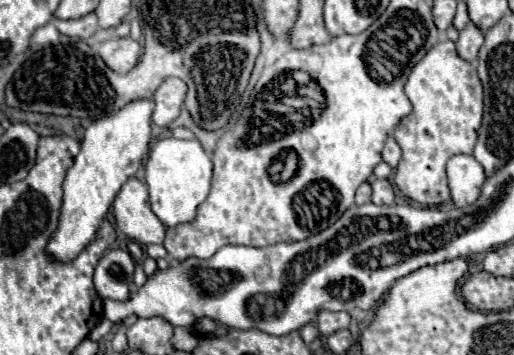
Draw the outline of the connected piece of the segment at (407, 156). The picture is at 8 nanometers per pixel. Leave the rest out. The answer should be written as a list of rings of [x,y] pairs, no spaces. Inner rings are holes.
[[[452,40],[438,42],[412,68],[408,82],[406,82],[406,96],[410,98],[414,110],[410,116],[400,120],[400,124],[396,126],[396,132],[394,132],[396,142],[402,150],[402,158],[396,168],[394,182],[404,196],[420,202],[422,206],[438,206],[438,204],[444,204],[450,200],[448,184],[446,184],[446,170],[444,170],[448,158],[452,158],[456,154],[472,154],[476,138],[478,138],[478,130],[482,124],[484,94],[482,94],[480,78],[476,76],[476,64],[462,60],[458,56],[456,44]]]

